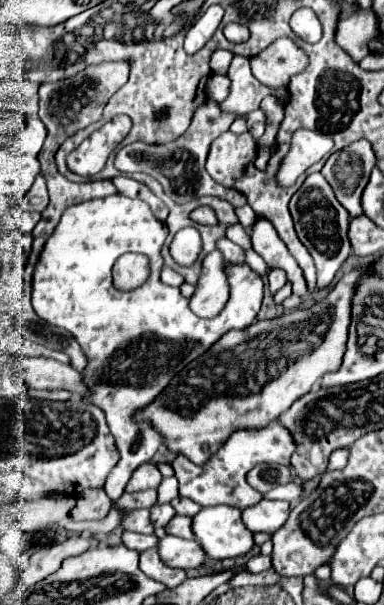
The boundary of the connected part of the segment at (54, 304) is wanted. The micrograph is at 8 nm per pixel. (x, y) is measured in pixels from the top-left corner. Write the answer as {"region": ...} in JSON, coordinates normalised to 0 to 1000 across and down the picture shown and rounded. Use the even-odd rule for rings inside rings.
{"region":[[[289,322],[273,329],[216,332],[164,349],[86,448],[81,504],[91,517],[102,521],[102,527],[112,527],[128,537],[180,547],[211,570],[216,583],[227,587],[227,607],[216,610],[211,623],[216,623],[216,633],[227,633],[232,663],[273,679],[279,702],[315,745],[315,762],[299,769],[299,775],[289,779],[273,798],[273,815],[284,818],[289,828],[305,828],[320,818],[341,782],[362,769],[388,765],[398,752],[409,749],[414,736],[424,732],[424,722],[393,706],[393,699],[352,696],[346,686],[367,679],[372,673],[393,669],[419,653],[419,646],[440,640],[445,626],[487,600],[529,587],[576,554],[586,554],[602,544],[638,544],[643,537],[654,537],[685,498],[685,464],[674,451],[664,451],[643,435],[586,431],[581,445],[591,451],[591,464],[602,468],[602,494],[591,498],[591,507],[555,527],[523,527],[503,521],[503,514],[492,511],[492,498],[461,481],[461,474],[435,474],[414,464],[414,448],[424,438],[419,408],[435,395],[435,385],[440,382],[430,369],[409,365],[388,339],[362,329]],[[326,415],[378,418],[388,425],[393,455],[367,474],[346,481],[310,481],[294,474],[294,464],[289,464],[289,441],[310,428],[310,421],[320,421]]]}

